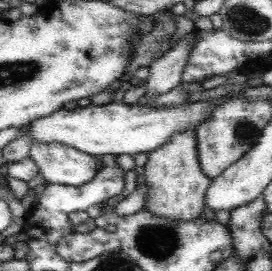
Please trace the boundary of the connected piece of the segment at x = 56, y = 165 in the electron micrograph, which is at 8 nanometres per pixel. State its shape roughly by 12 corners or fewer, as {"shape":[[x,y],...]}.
{"shape":[[31,142],[48,184],[79,187],[99,168],[72,146]]}

